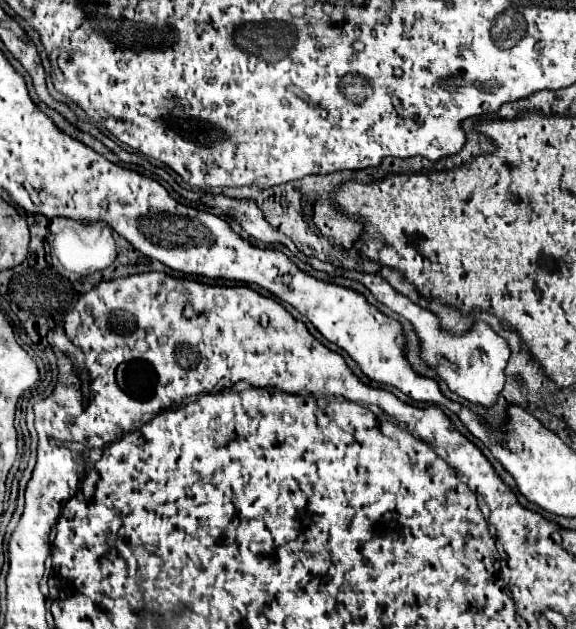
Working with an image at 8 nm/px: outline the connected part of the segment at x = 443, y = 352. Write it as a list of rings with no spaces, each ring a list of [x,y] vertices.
[[[317,261],[317,269],[329,273],[333,277],[335,275],[343,275],[347,279],[363,283],[375,295],[375,299],[379,303],[387,305],[395,313],[401,313],[413,325],[413,329],[415,329],[415,333],[419,337],[419,345],[421,345],[421,355],[419,355],[421,361],[427,367],[431,367],[433,371],[437,371],[437,375],[449,385],[449,389],[453,393],[457,393],[459,397],[467,399],[469,403],[483,405],[485,409],[489,409],[489,407],[495,405],[499,393],[505,387],[505,367],[507,367],[511,351],[509,351],[507,341],[503,337],[499,337],[487,323],[479,321],[479,323],[473,325],[471,331],[467,331],[461,337],[455,337],[455,335],[439,329],[439,319],[431,311],[427,311],[427,309],[411,303],[405,295],[397,293],[379,275],[367,275],[367,273],[357,273],[357,271],[343,271],[343,269],[335,269],[333,265],[321,263],[321,261]]]

